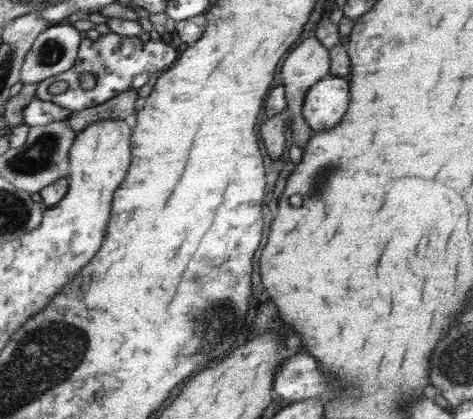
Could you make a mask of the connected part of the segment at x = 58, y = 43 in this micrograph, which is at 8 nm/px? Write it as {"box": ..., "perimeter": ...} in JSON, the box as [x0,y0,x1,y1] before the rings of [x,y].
{"box":[20,22,82,83],"perimeter":[[[68,22],[50,26],[37,37],[24,57],[20,82],[40,83],[71,68],[76,62],[82,39],[82,32]]]}

